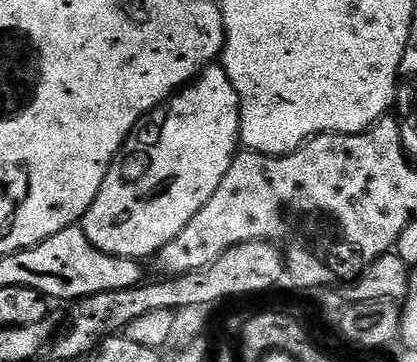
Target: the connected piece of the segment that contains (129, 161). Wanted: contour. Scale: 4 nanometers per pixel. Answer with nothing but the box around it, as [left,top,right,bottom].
[82,64,240,259]

